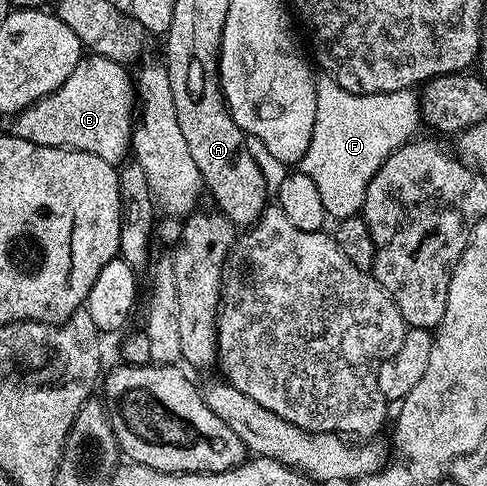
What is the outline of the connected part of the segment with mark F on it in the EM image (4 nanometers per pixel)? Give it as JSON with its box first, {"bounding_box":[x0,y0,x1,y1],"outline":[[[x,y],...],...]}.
{"bounding_box":[299,78,422,220],"outline":[[[331,78],[317,79],[315,129],[311,133],[311,145],[307,145],[307,153],[301,158],[299,170],[315,181],[330,220],[352,219],[364,208],[367,185],[373,174],[381,168],[392,151],[410,142],[418,134],[417,126],[422,126],[422,123],[421,100],[416,90],[356,95],[343,89]]]}

